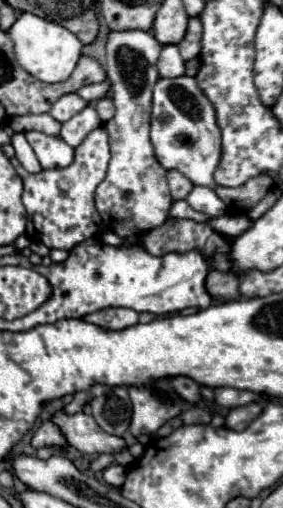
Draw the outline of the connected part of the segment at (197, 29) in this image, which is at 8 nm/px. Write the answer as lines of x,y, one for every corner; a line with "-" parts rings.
191,19
189,21
189,29
187,29
187,35
183,39
183,43
179,43
179,51
181,51
181,57
185,61
197,57
201,53
201,35
203,35
203,25
199,19

